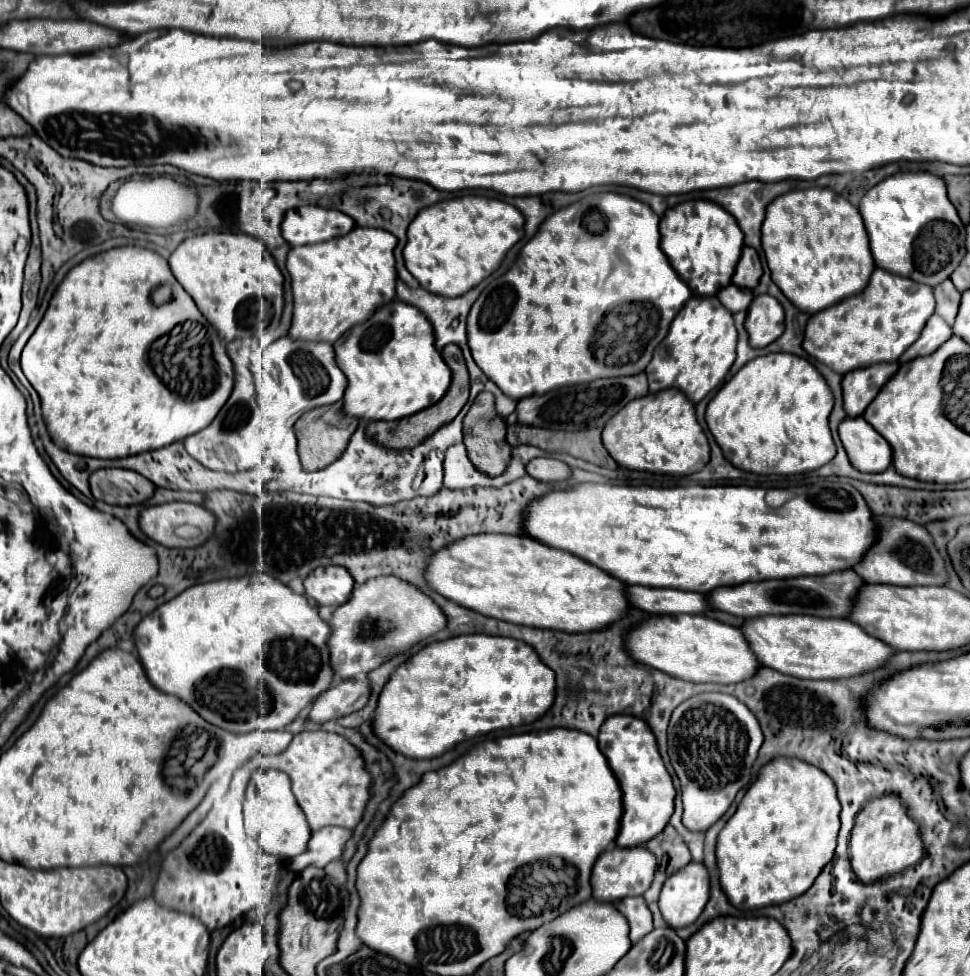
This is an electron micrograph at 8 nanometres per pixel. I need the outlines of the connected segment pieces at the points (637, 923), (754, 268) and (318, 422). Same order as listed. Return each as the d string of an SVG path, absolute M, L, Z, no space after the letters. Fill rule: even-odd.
M643 897L617 899L617 901L613 901L613 907L615 907L617 911L621 911L621 915L625 915L625 919L629 921L631 941L633 941L633 943L637 943L637 941L643 939L647 933L653 931L653 917L651 917L651 911L647 909Z
M743 247L743 255L741 255L735 275L733 275L733 283L737 287L753 289L753 287L757 287L761 273L763 273L763 269L761 269L759 253L753 247Z
M319 407L313 409L309 413L305 413L297 423L295 423L295 433L297 433L297 441L299 441L299 459L301 459L301 467L305 471L319 471L323 467L327 467L329 463L333 463L347 447L349 437L353 435L353 431L357 429L359 419L349 417L339 413L339 419L335 421L335 425L329 425L329 407Z

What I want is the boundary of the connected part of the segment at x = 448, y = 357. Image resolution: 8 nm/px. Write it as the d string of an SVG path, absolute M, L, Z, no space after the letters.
M447 345L441 351L441 355L443 355L447 367L451 369L451 387L445 393L445 399L441 399L439 403L427 407L425 411L419 411L417 415L411 415L411 417L405 417L405 419L399 419L399 421L369 423L367 431L365 431L367 437L373 437L373 441L379 443L385 449L409 449L409 447L415 447L417 443L423 443L433 431L437 431L445 423L451 423L457 417L457 413L461 411L461 407L465 405L465 401L469 397L469 375L467 375L465 359L463 359L463 353L461 353L459 345Z

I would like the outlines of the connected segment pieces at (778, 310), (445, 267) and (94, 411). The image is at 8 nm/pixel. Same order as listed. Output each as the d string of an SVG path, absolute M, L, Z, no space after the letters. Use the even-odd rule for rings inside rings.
M759 295L747 309L747 333L753 347L767 347L783 335L785 311L781 303L771 295Z
M467 195L441 201L423 209L409 225L405 265L423 289L443 297L461 297L501 265L505 253L523 237L523 225L521 211L499 199Z
M135 245L89 257L67 273L23 349L21 367L39 393L43 421L53 443L75 455L99 459L161 449L201 431L215 419L233 391L233 363L217 331L173 277L167 261L159 253ZM183 323L203 329L195 329L197 335L189 331L187 339L163 339Z

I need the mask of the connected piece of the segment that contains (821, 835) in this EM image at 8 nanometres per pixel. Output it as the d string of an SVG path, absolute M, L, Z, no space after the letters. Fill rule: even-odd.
M773 757L765 763L717 839L721 887L731 905L749 911L803 895L833 859L839 811L833 779L815 765L795 757Z

